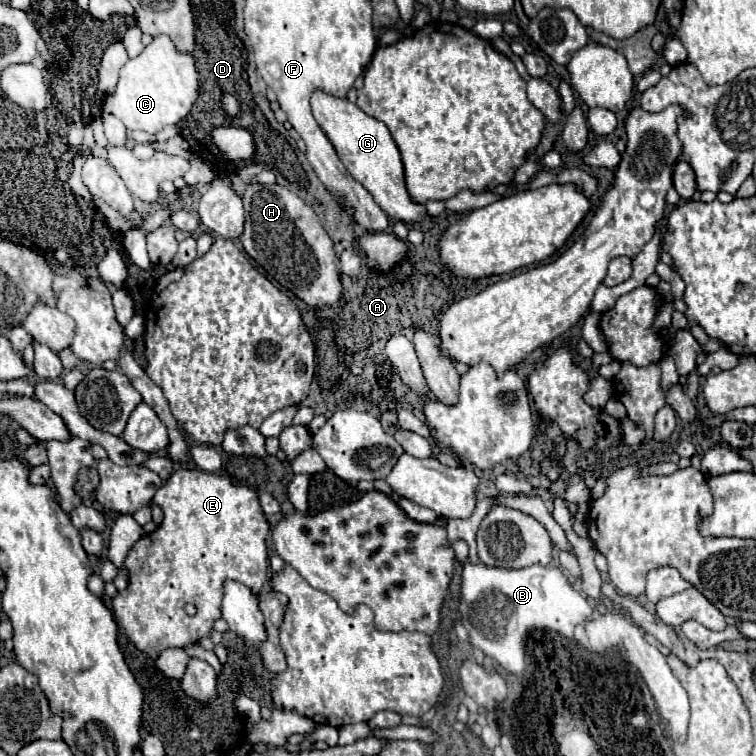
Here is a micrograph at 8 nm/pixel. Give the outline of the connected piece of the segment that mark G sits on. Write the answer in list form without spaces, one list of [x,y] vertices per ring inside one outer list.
[[[315,92],[311,98],[313,116],[331,140],[331,144],[337,148],[339,160],[345,164],[347,172],[361,182],[377,206],[393,220],[401,220],[405,224],[415,224],[427,218],[427,210],[423,204],[417,204],[411,200],[407,186],[405,186],[405,172],[399,148],[395,140],[391,138],[391,132],[383,122],[379,122],[373,116],[367,116],[361,108],[351,104],[345,98],[333,98],[323,92]]]

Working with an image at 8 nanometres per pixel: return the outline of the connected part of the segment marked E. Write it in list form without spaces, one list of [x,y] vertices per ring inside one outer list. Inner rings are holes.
[[[183,468],[173,472],[169,480],[155,492],[153,502],[161,506],[165,514],[163,524],[155,532],[141,536],[137,544],[131,548],[125,560],[125,568],[129,572],[129,586],[113,598],[113,614],[115,620],[125,628],[125,634],[133,644],[141,652],[147,652],[151,658],[157,658],[157,652],[161,648],[185,648],[187,644],[193,644],[199,638],[211,634],[213,620],[221,616],[219,606],[223,598],[223,580],[231,578],[243,582],[253,590],[253,594],[257,594],[263,588],[265,580],[269,578],[269,524],[263,516],[259,496],[255,490],[241,484],[233,484],[225,476],[215,476],[203,470]],[[189,602],[197,608],[195,616],[185,614],[185,606]]]

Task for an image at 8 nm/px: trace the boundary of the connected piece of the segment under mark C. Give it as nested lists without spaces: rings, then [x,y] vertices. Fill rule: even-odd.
[[[155,36],[137,58],[131,58],[121,68],[117,90],[105,99],[102,114],[119,118],[129,130],[157,134],[165,126],[181,122],[191,112],[197,96],[199,72],[195,66],[195,56],[179,52],[175,42],[171,42],[167,36]]]

